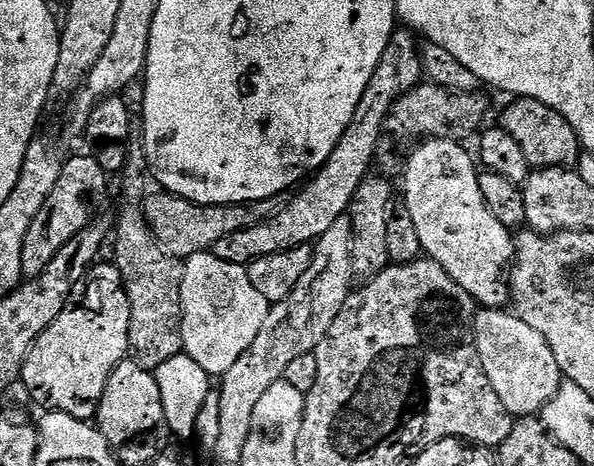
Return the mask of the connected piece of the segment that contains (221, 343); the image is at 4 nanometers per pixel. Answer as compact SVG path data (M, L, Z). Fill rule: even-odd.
M212 251L185 258L181 270L183 350L196 359L211 378L221 378L228 367L252 347L256 335L260 335L260 327L264 327L264 319L268 319L272 302L252 287L247 266L224 263L224 259L216 259Z

